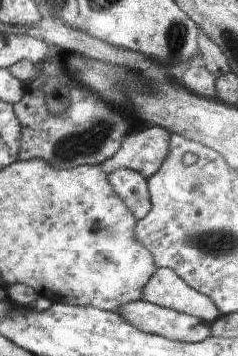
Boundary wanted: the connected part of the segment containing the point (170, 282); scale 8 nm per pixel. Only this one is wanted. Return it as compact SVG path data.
M166 267L156 268L143 288L142 301L199 318L207 325L220 316L219 310L207 296L190 288Z

